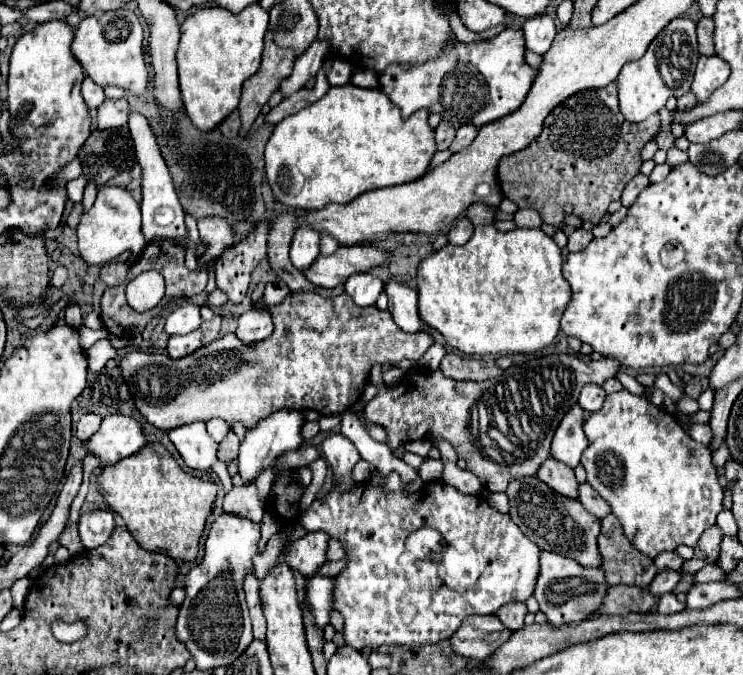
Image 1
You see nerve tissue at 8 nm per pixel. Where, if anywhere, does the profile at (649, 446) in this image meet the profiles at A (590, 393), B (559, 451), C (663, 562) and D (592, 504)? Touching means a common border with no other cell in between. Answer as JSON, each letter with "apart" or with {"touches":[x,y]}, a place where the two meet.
{"A":{"touches":[602,405]},"B":{"touches":[587,440]},"C":{"touches":[664,550]},"D":{"touches":[600,495]}}

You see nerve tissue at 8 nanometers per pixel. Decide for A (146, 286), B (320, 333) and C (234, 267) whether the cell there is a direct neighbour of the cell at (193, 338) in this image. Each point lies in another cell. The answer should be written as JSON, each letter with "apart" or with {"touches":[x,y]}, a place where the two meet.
{"A":"apart","B":{"touches":[184,356]},"C":"apart"}

